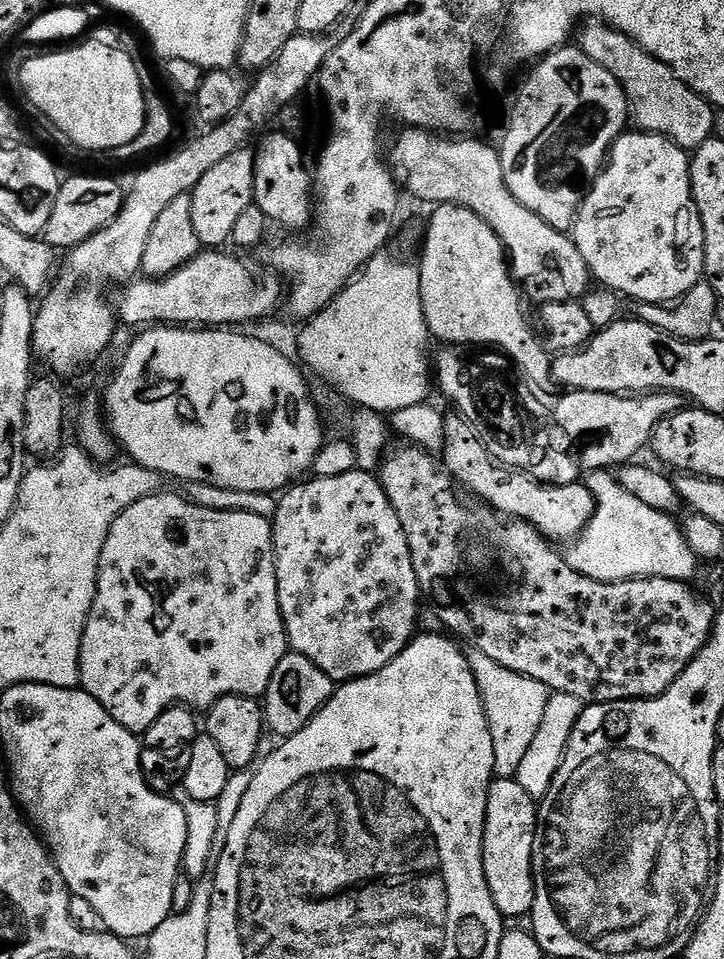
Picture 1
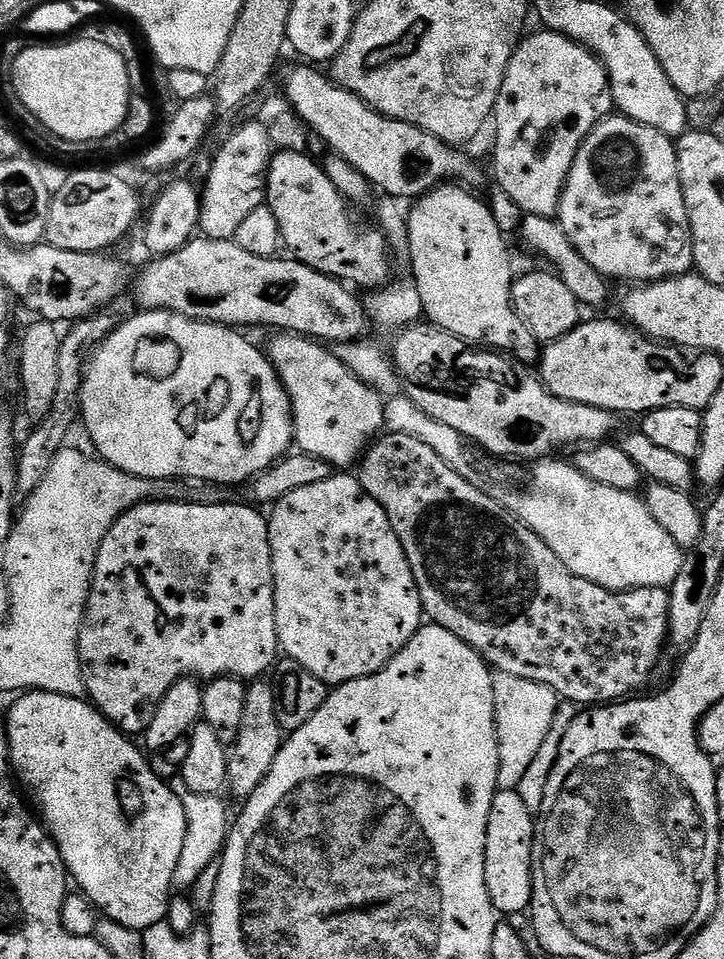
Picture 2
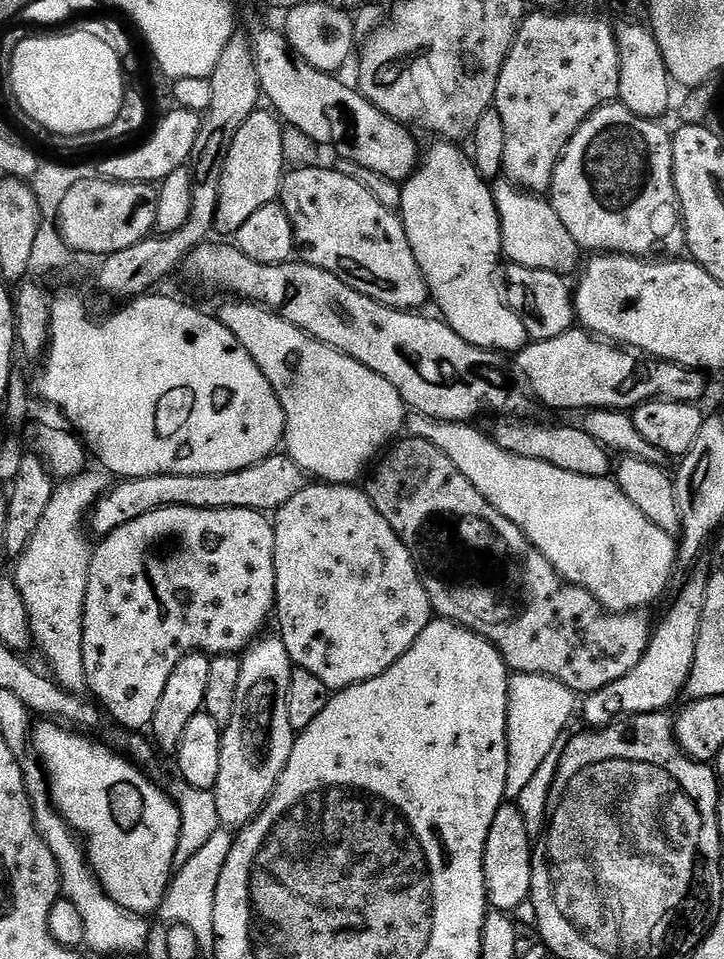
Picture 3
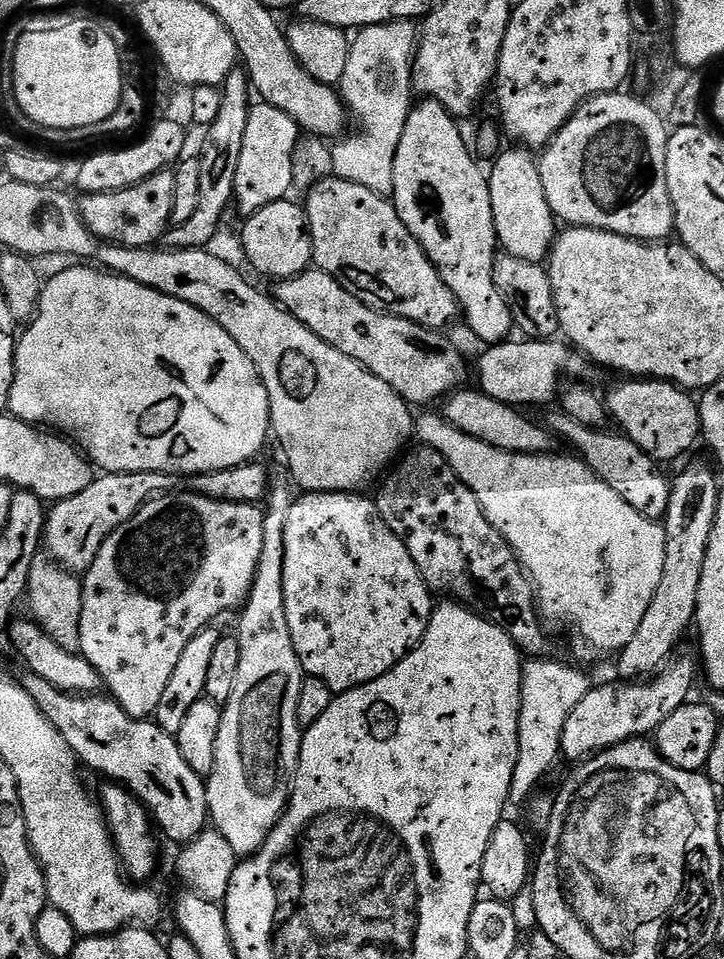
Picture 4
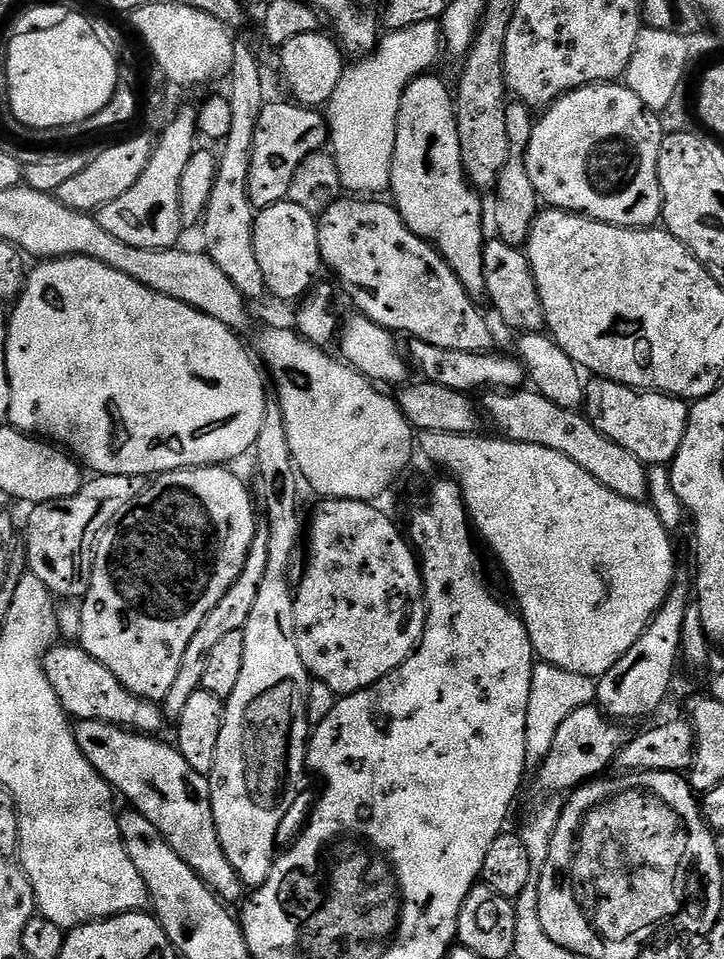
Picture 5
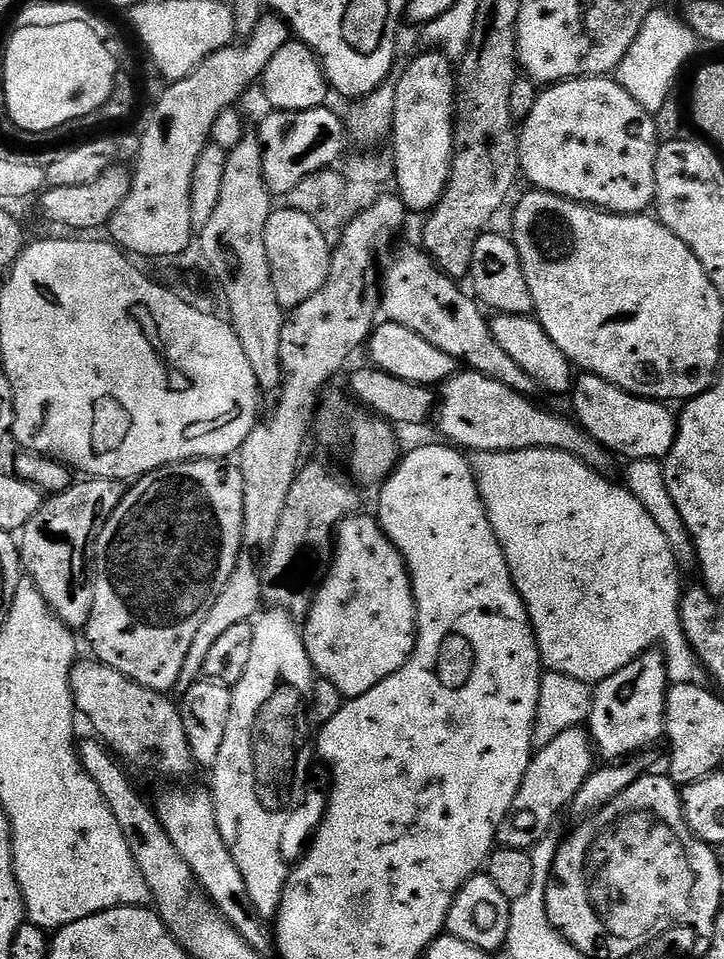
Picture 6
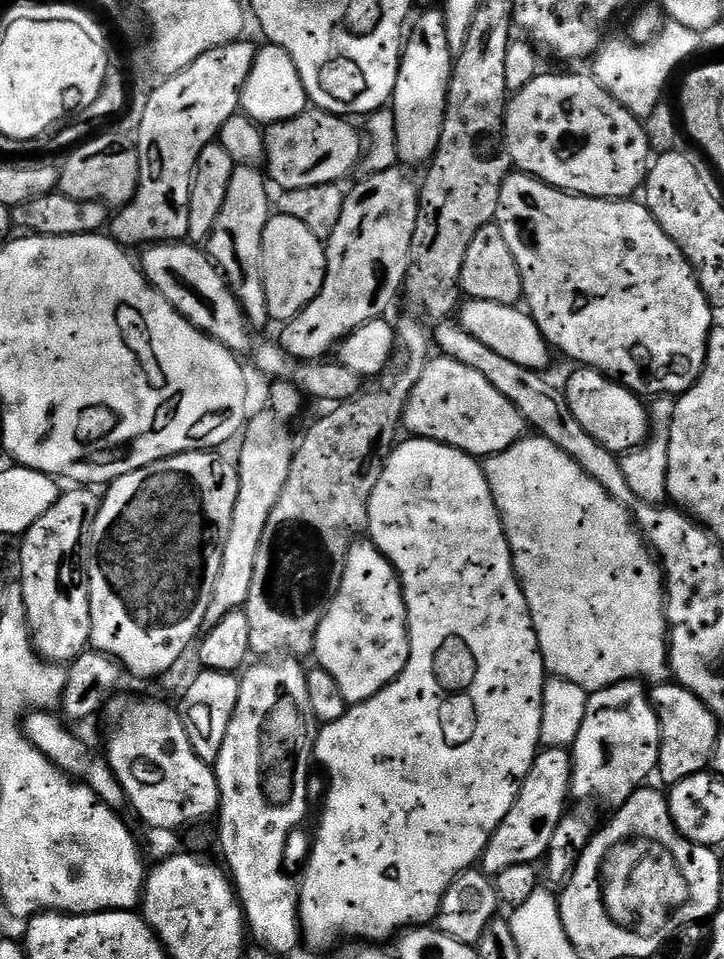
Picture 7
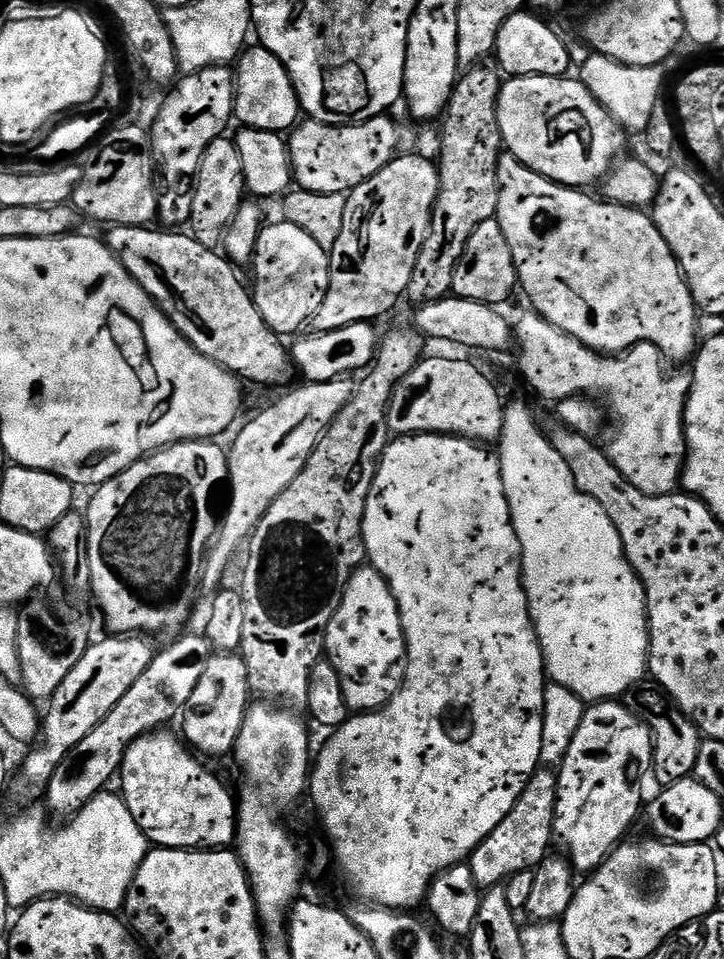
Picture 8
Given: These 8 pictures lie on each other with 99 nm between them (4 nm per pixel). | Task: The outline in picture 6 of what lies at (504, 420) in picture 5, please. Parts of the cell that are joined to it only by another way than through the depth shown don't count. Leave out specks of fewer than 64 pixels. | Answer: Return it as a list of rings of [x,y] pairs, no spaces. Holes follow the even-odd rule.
[[[471,370],[457,371],[456,375],[445,380],[438,388],[438,403],[434,408],[434,420],[440,423],[440,432],[445,441],[451,442],[457,449],[473,452],[517,452],[518,450],[530,450],[531,448],[553,448],[562,450],[574,458],[578,458],[586,466],[590,466],[595,472],[607,473],[608,467],[614,461],[613,453],[602,445],[580,427],[575,419],[567,420],[556,412],[547,412],[539,408],[523,392],[515,392],[502,382],[494,382],[481,372]]]

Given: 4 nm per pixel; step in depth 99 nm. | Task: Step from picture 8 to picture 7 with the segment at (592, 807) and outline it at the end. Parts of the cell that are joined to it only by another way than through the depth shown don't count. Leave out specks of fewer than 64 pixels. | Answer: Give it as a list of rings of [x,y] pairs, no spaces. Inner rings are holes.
[[[623,680],[614,686],[610,686],[606,690],[598,690],[597,692],[591,693],[588,698],[588,705],[586,706],[586,718],[582,718],[582,730],[578,730],[578,738],[572,743],[570,755],[572,757],[571,795],[580,802],[595,802],[600,806],[609,804],[609,809],[612,810],[621,808],[621,806],[624,805],[636,791],[645,787],[647,780],[644,779],[646,779],[651,772],[653,775],[653,773],[657,771],[660,762],[660,723],[656,717],[656,711],[652,708],[649,689],[639,680]]]

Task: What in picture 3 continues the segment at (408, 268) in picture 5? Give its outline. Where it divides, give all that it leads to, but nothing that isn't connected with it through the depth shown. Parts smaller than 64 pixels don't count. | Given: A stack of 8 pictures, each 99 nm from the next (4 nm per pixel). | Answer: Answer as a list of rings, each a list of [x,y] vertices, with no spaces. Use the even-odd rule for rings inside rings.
[[[324,167],[293,169],[280,184],[278,203],[286,210],[292,223],[299,259],[332,272],[334,278],[342,278],[342,282],[358,290],[358,294],[366,294],[366,298],[374,298],[388,308],[419,309],[419,304],[429,299],[428,283],[424,281],[422,270],[414,258],[414,250],[410,250],[404,221],[393,209],[382,206],[382,202],[378,202],[378,198],[374,198],[362,182],[354,182],[354,178],[339,170],[332,169],[331,172]]]

